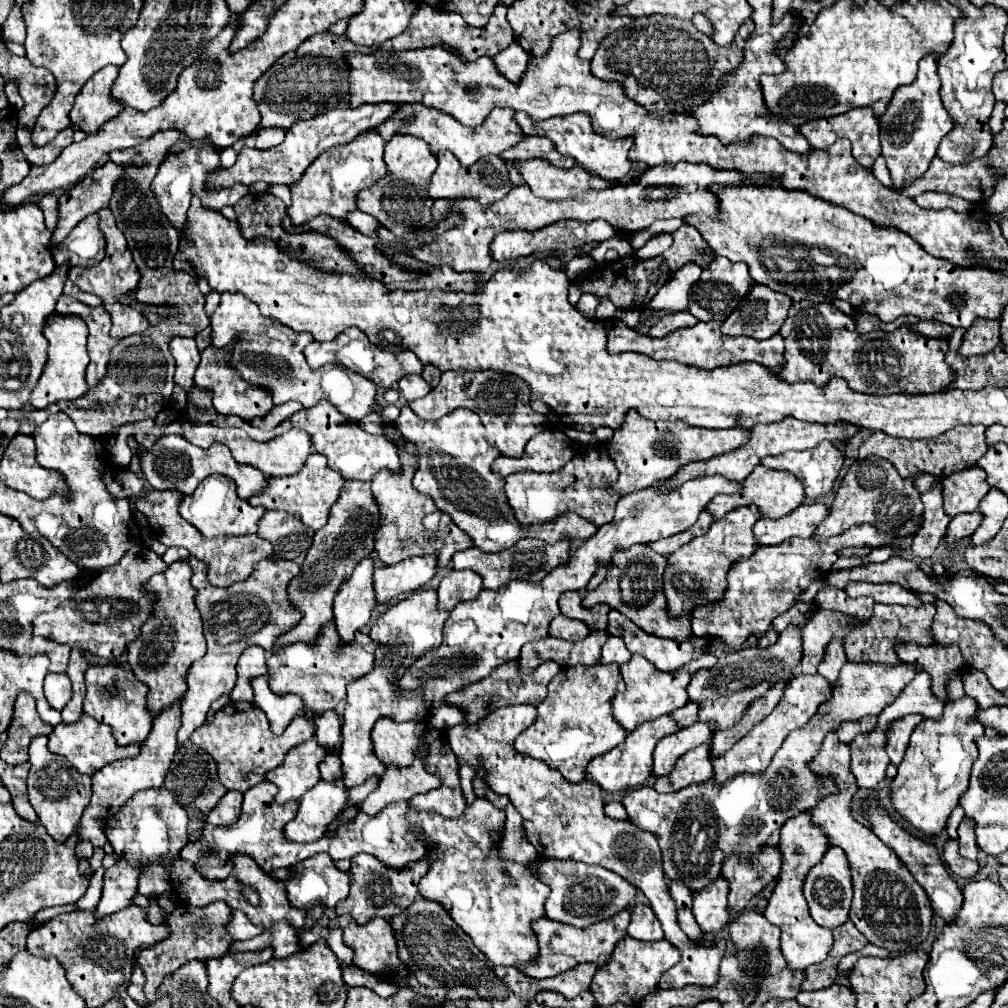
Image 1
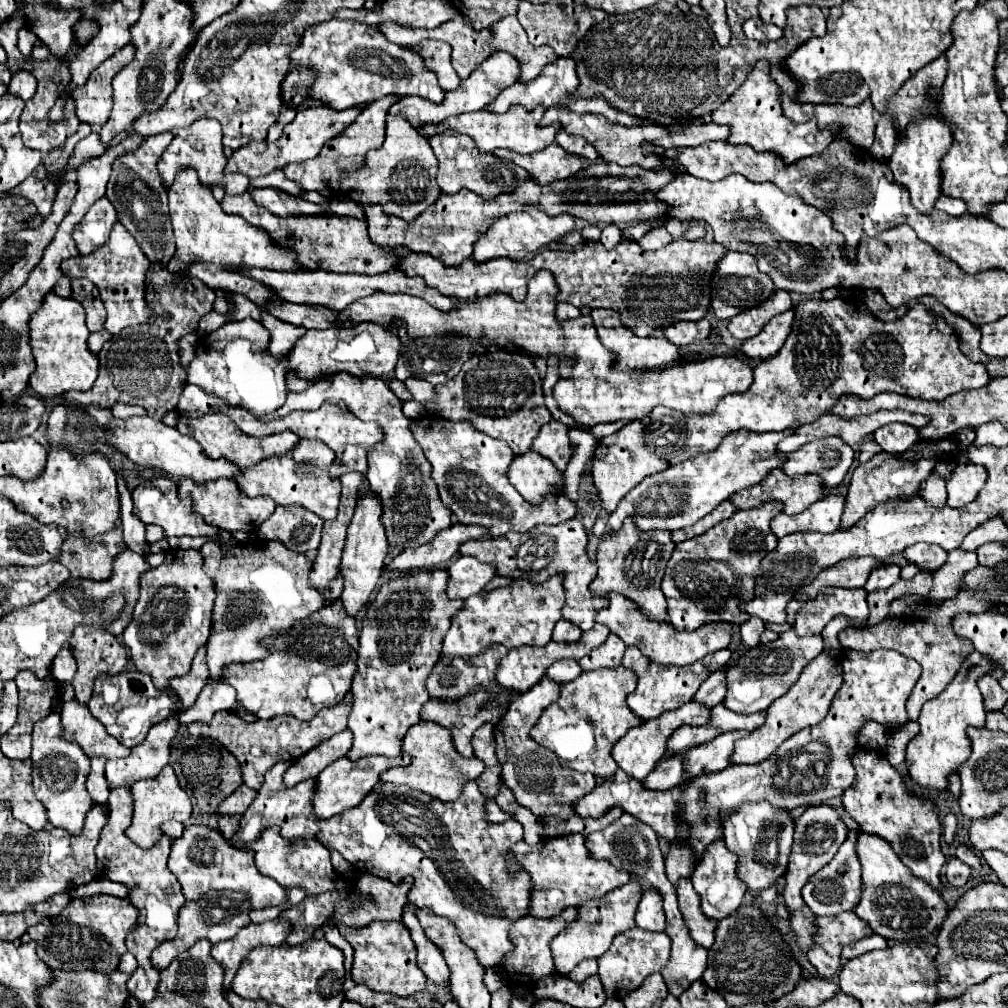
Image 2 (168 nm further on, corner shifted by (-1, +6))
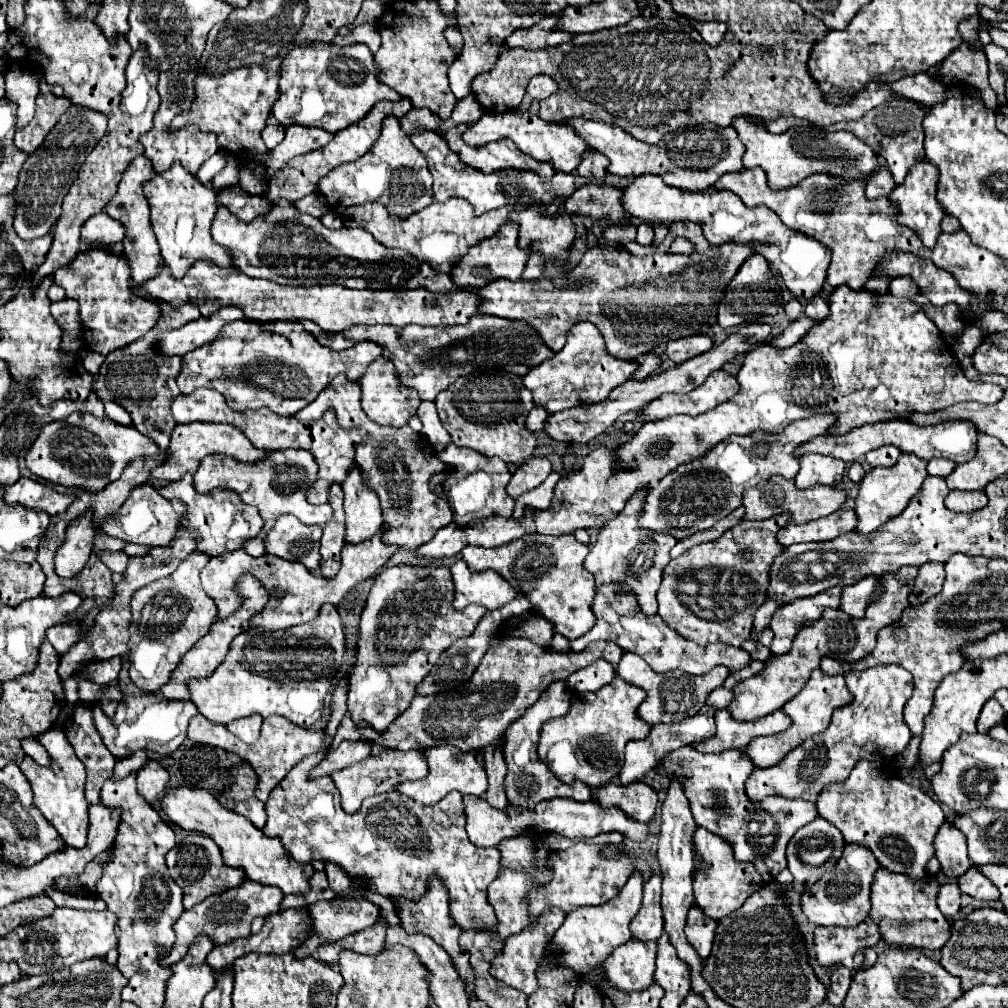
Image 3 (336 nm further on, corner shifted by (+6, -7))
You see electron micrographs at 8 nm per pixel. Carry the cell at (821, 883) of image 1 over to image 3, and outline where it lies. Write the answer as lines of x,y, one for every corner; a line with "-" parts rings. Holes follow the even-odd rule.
847,844
845,860
839,860
839,864
825,872
819,882
813,884
803,896
801,896
801,908
809,922
817,926
857,926
861,924
869,914
869,884
873,880
873,872
879,868
875,856
861,848
859,844

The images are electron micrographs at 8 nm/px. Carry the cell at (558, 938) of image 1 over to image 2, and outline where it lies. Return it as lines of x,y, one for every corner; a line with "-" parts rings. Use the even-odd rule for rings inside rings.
566,907
560,915
552,917
552,919
536,919
536,917
530,917
526,915
524,919
518,919
514,925
512,925
512,931
510,931
510,939
512,939
512,953
508,953
504,957
504,963
500,963
504,967
504,971
508,973
508,977
518,983
518,985
534,985
538,983
538,979
542,977
548,977
552,975
552,953
550,953
550,941
552,937
556,937
562,929
566,929
574,919
576,919
578,911
574,907

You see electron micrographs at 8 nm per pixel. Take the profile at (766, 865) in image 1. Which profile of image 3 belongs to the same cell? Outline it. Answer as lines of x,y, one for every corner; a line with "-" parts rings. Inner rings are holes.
691,746
679,748
669,752
659,768
661,774
671,778
679,778
685,784
685,794
691,802
691,812
695,822
721,836
733,848
733,856
737,862
751,862
755,870
761,874
763,882
769,884
775,876
787,868
785,848
791,836
805,826
807,822
817,818
815,804
805,800
790,800
783,797
771,796
765,800
754,803
745,800
745,780
753,772
749,760
743,758
743,752
721,752
721,754
701,754
-
765,820
779,820
777,828
765,824
-
753,830
753,832
751,832
-
757,832
757,834
755,834
-
759,838
763,840
759,840

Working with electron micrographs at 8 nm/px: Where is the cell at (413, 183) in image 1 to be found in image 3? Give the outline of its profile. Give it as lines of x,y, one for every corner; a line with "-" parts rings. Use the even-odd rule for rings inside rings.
387,116
383,120
379,140
365,156
329,172
329,176
321,178
321,184
317,184
317,188
327,198
331,210
337,214
355,204
381,202
389,210
389,214
405,220
433,202
431,172
427,168
427,160
423,152
419,152
405,136
405,132
401,132
397,118
393,116

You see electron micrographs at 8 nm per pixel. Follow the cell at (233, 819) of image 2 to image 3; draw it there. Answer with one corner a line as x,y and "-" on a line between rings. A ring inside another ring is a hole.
175,788
169,790
163,798
163,810
165,814
183,830
189,832
201,832
215,840
215,844
221,848
223,860
229,866
243,868
247,872
249,880
255,880
259,884
271,884
283,890
283,894
305,894
311,890
309,880
313,876
313,866
301,868
299,862
295,862
283,848
281,840
277,837
265,836
259,828
255,828
245,816
239,816
227,808
223,808
209,792
201,788

